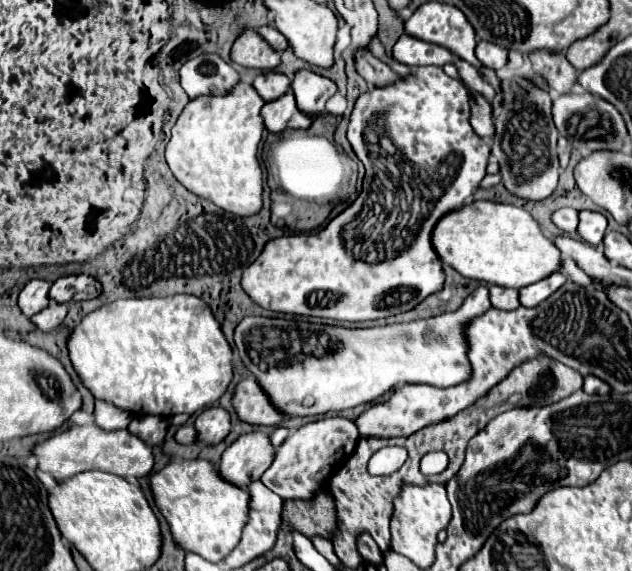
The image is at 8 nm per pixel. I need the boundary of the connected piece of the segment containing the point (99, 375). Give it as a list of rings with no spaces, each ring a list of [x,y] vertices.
[[[191,294],[129,298],[105,304],[81,320],[73,330],[73,336],[69,336],[67,348],[77,374],[95,398],[109,400],[135,416],[157,414],[169,418],[175,414],[195,414],[217,402],[233,380],[233,350],[221,324],[217,324],[211,308],[199,296]]]

